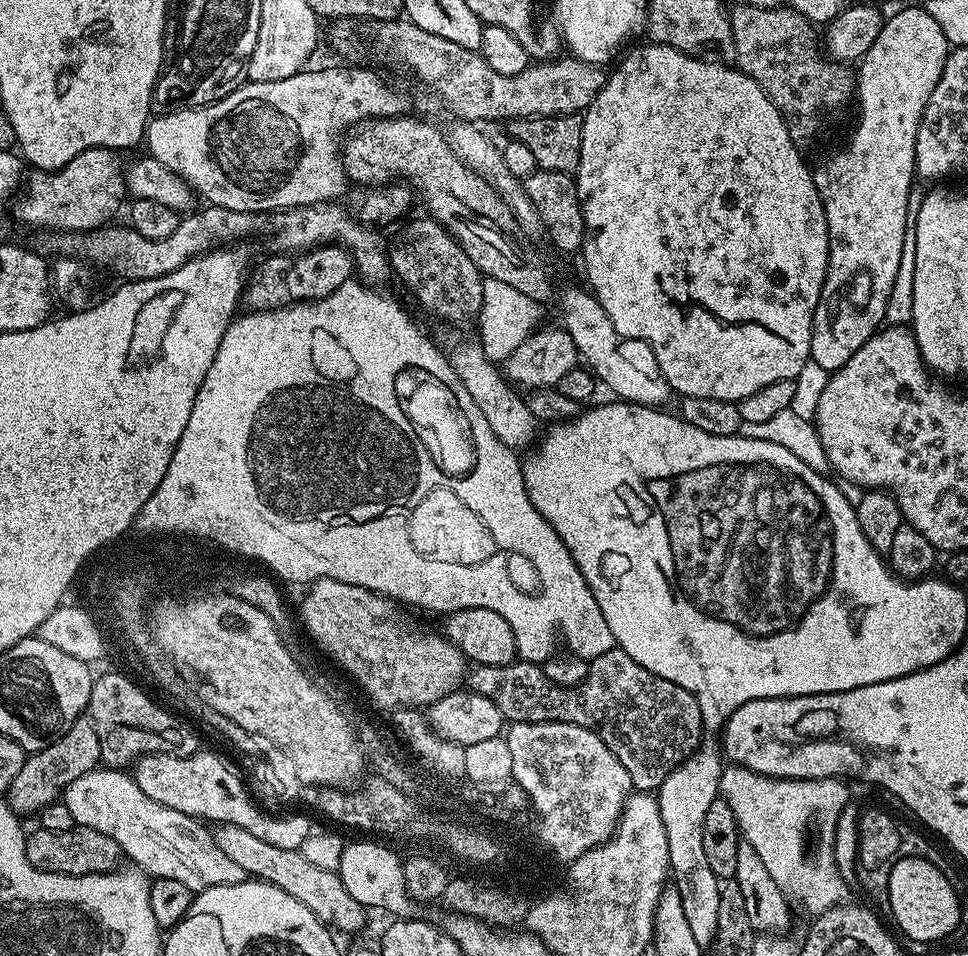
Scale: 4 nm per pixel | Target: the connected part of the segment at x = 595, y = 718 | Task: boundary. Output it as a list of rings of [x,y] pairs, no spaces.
[[[617,647],[591,660],[586,678],[573,688],[560,688],[546,678],[541,665],[519,658],[502,666],[469,667],[466,688],[490,698],[502,710],[505,721],[512,724],[557,720],[598,734],[610,746],[610,754],[626,766],[637,792],[659,790],[668,775],[702,743],[704,723],[696,695],[674,682],[666,682],[666,678],[658,678],[658,674],[650,674],[646,666],[638,666],[630,654]]]

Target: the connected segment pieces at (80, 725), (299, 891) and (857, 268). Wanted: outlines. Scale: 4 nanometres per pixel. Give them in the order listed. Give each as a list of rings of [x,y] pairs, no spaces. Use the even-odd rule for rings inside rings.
[[[85,714],[79,716],[50,746],[31,753],[25,759],[22,770],[18,770],[18,778],[10,782],[6,803],[17,816],[27,818],[35,817],[43,808],[57,803],[64,792],[74,782],[74,778],[82,778],[82,774],[90,774],[100,764],[100,743],[96,733],[96,721]]]
[[[217,824],[211,829],[211,834],[218,850],[222,850],[226,858],[242,866],[244,873],[278,886],[278,890],[286,890],[290,898],[298,898],[298,902],[302,902],[302,906],[306,906],[306,910],[313,912],[329,929],[337,933],[356,932],[363,926],[366,909],[363,904],[350,898],[336,872],[322,870],[320,866],[314,866],[314,862],[306,862],[299,850],[282,850],[282,846],[270,846],[270,842],[254,838],[254,834],[250,834],[250,830],[242,830],[242,826]]]
[[[923,6],[916,8],[900,8],[893,16],[889,15],[882,26],[882,34],[878,34],[874,46],[866,50],[864,59],[859,61],[858,71],[856,72],[856,94],[854,105],[856,104],[856,125],[852,128],[852,133],[848,136],[848,141],[841,146],[837,152],[832,152],[820,165],[815,165],[812,177],[816,183],[818,194],[824,203],[824,213],[826,214],[826,226],[828,227],[828,273],[824,279],[824,285],[820,291],[820,301],[814,314],[812,323],[812,341],[810,342],[811,363],[822,366],[830,374],[838,371],[862,346],[867,342],[875,332],[880,331],[888,315],[888,303],[890,294],[894,290],[894,278],[898,278],[898,262],[902,262],[902,246],[906,234],[910,230],[910,204],[908,208],[908,199],[912,196],[912,180],[917,179],[916,174],[916,135],[922,114],[926,110],[926,102],[930,102],[930,94],[934,94],[934,86],[938,86],[938,78],[942,78],[942,70],[946,66],[946,58],[950,51],[950,45],[946,34],[942,34],[942,26],[930,18],[930,14]]]

